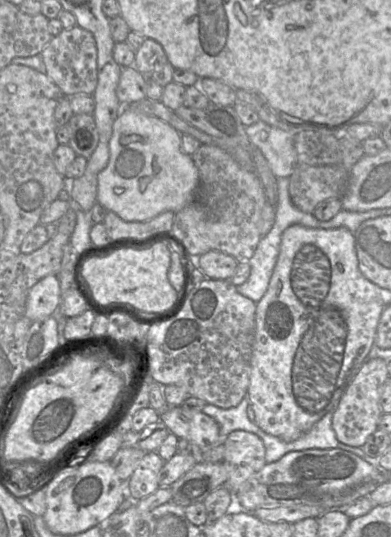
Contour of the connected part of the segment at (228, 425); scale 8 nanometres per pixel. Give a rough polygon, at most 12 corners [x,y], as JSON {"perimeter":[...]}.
{"perimeter":[[247,392],[235,407],[207,403],[202,412],[216,420],[221,438],[235,430],[260,437],[247,415]]}

